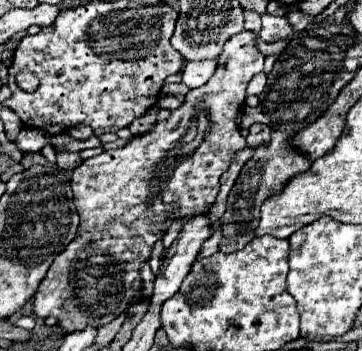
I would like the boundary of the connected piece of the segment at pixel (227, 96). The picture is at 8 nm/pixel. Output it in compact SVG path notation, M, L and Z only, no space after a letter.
M244 30L244 32L236 34L234 38L230 38L230 42L226 42L222 54L218 56L218 70L214 72L214 76L210 78L210 82L206 82L206 84L200 86L200 88L190 90L190 92L186 94L184 104L182 104L180 108L172 110L170 116L168 116L168 120L156 122L156 124L152 126L150 132L144 132L144 134L140 134L140 136L134 136L126 146L122 146L122 148L118 148L118 150L106 150L106 152L102 152L102 154L98 154L98 156L94 156L94 158L84 160L84 162L74 170L74 174L72 174L72 192L74 192L74 204L76 204L76 210L78 210L78 216L80 216L78 234L76 234L76 238L54 258L54 262L52 262L48 274L44 276L42 284L38 286L38 292L34 294L34 314L36 314L36 316L40 316L40 318L56 316L56 320L62 324L62 328L64 328L66 332L74 332L74 330L82 330L82 326L96 326L96 328L98 328L98 326L102 326L102 324L108 324L108 322L110 322L112 318L116 318L118 314L126 312L126 308L130 306L130 300L138 294L138 288L140 288L140 284L142 284L142 278L140 278L138 268L140 268L140 264L142 264L144 260L150 258L150 248L152 248L152 244L154 244L160 236L164 236L164 232L170 228L170 224L172 224L176 218L180 218L180 216L192 218L192 216L196 216L196 214L200 214L200 212L206 212L206 210L212 206L212 202L216 200L216 194L218 194L218 186L220 186L218 180L220 180L220 176L226 172L226 168L228 168L230 160L234 158L234 154L246 146L246 140L244 140L244 136L240 134L240 128L238 128L238 124L234 122L234 118L238 116L240 108L244 106L248 82L250 82L256 74L262 72L262 64L264 64L264 56L262 56L262 52L256 48L256 34L250 32L250 30Z

